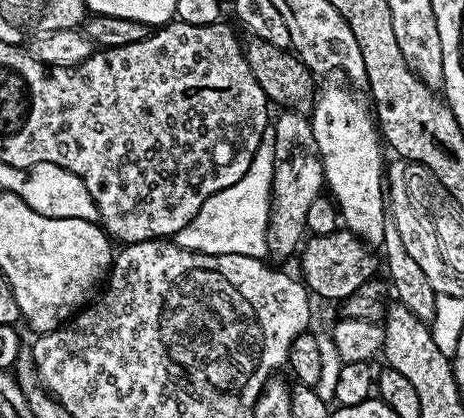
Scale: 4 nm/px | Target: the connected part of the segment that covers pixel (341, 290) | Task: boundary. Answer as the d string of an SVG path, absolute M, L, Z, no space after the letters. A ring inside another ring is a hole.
M348 231L330 233L327 237L313 235L304 242L303 248L299 253L302 273L300 273L300 276L303 278L305 287L310 294L317 296L318 293L325 301L340 303L347 299L347 295L351 295L351 291L356 291L358 287L363 287L363 283L374 280L375 273L373 273L373 268L376 267L377 261L373 258L373 253L374 250L370 246Z

